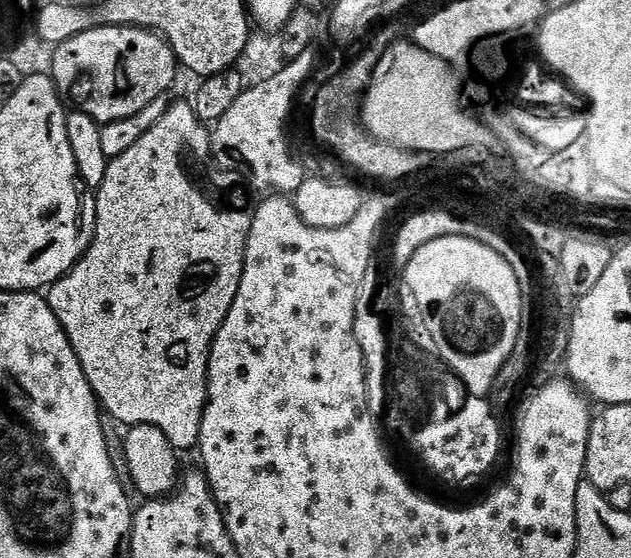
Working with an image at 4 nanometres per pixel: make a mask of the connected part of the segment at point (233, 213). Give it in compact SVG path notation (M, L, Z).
M189 102L174 103L163 110L158 122L154 123L132 149L122 153L120 157L110 160L108 173L104 181L96 189L96 229L94 240L82 259L62 279L58 279L48 288L50 307L56 313L80 365L84 369L86 379L90 383L94 396L98 399L101 410L116 419L119 425L127 428L136 425L152 425L168 437L168 441L179 453L194 451L198 445L202 418L208 402L208 365L210 350L214 344L220 325L224 325L224 317L228 317L228 309L232 309L232 301L236 301L236 293L240 289L240 281L244 273L244 257L246 242L254 220L255 200L250 200L251 188L245 179L236 171L226 171L214 159L214 150L210 144L212 131L199 119Z

